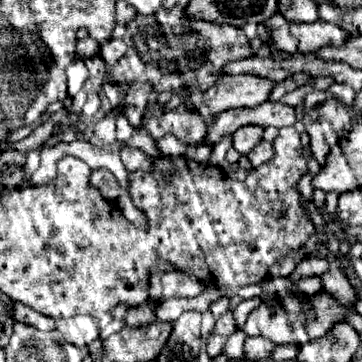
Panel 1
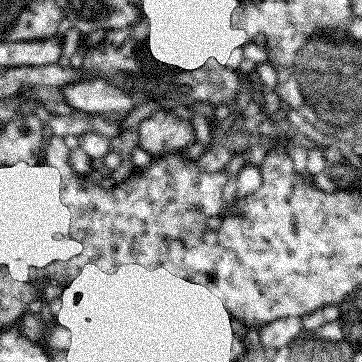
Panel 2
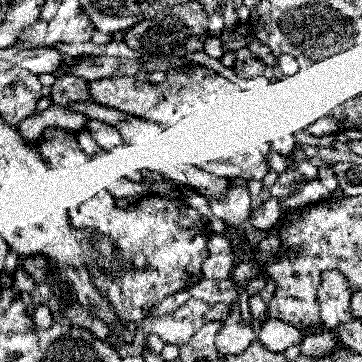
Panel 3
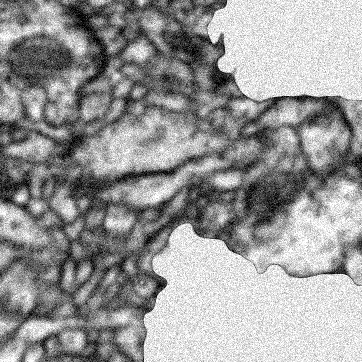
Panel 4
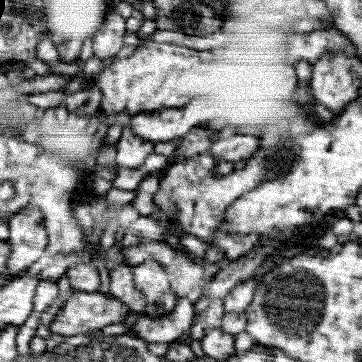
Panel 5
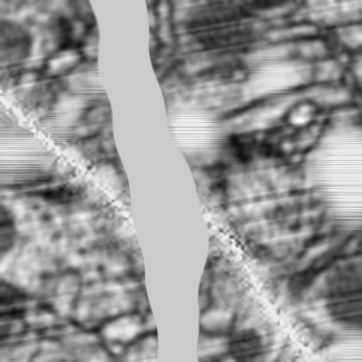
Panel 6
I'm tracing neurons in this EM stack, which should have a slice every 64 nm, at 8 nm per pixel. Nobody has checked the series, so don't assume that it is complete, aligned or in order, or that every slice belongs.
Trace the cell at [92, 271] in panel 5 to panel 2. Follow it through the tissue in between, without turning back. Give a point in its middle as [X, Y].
[282, 331]

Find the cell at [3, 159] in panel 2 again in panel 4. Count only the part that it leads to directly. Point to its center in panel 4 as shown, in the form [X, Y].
[324, 138]

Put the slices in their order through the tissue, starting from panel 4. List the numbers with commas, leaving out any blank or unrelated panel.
4, 5, 3, 6, 1, 2

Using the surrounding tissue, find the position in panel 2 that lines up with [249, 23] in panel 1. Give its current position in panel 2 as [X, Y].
[93, 33]

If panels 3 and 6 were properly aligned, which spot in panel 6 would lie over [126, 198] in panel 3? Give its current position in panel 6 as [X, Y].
[289, 158]

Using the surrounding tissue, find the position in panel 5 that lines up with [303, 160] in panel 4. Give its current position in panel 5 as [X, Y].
[315, 94]

